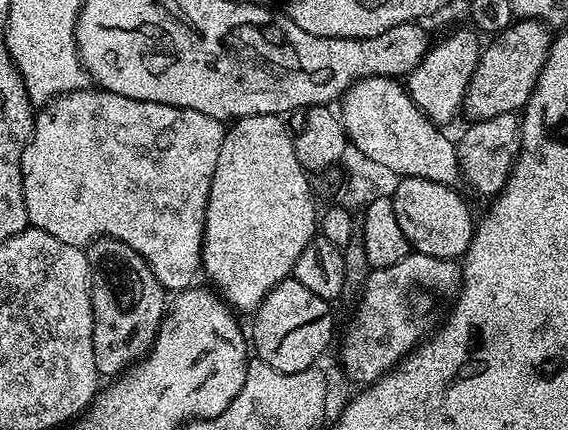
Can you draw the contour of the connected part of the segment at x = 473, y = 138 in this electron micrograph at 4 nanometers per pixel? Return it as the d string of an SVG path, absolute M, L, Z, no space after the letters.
M504 114L483 118L469 124L456 139L457 159L461 165L461 178L469 181L473 190L496 196L505 189L513 164L521 152L521 120L517 114Z

